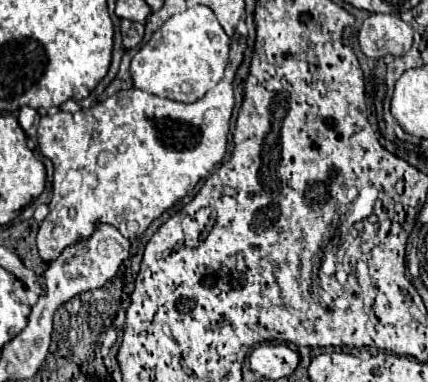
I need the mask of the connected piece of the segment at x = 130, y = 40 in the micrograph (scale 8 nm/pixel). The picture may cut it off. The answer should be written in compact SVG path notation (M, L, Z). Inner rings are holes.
M122 20L120 32L122 32L124 48L134 48L134 46L138 46L142 42L144 24L142 22L132 22L132 20Z

